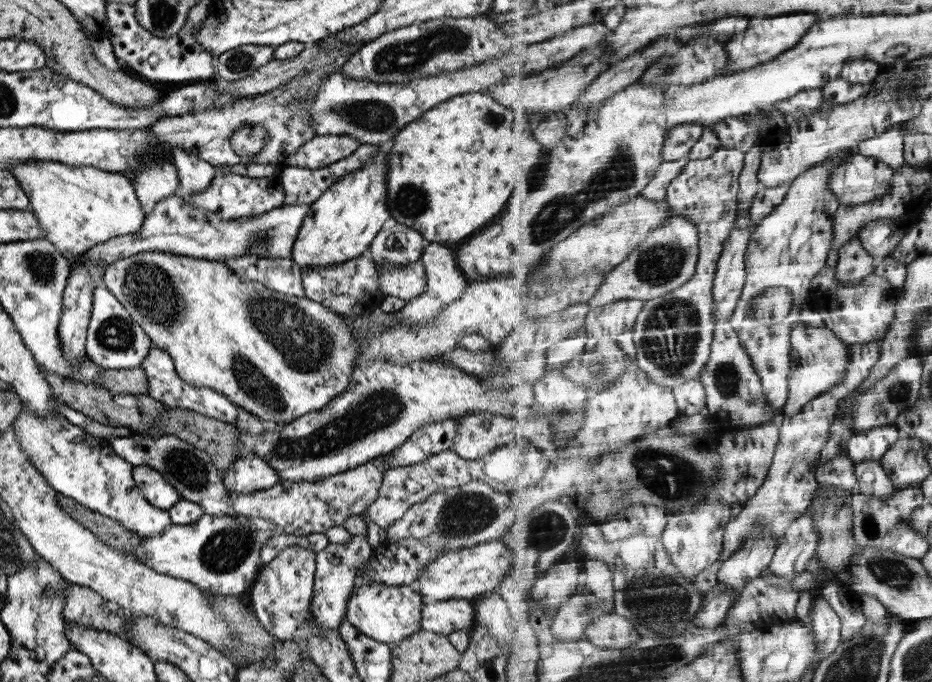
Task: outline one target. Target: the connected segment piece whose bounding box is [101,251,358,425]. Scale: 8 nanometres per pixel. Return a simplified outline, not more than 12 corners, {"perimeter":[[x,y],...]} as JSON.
{"perimeter":[[141,252],[101,284],[183,382],[287,424],[358,340],[220,261]]}

